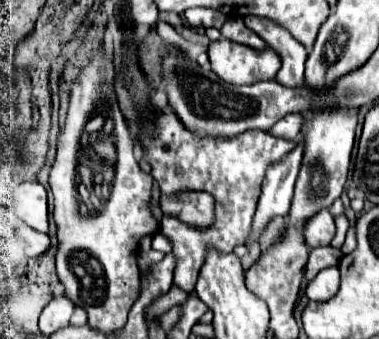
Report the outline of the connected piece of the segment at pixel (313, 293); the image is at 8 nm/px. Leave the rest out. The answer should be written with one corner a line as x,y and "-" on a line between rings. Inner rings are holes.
336,266
332,268
326,268
322,270
306,288
306,296
310,300
316,300
316,302
322,302
322,300
328,300
332,296
338,294
338,288
340,288
340,272

